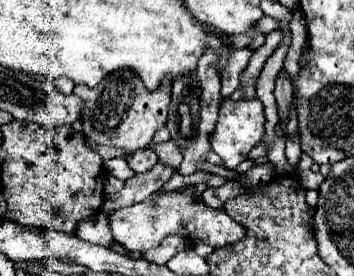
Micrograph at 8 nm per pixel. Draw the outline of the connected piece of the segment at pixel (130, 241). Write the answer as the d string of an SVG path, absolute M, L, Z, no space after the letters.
M189 187L187 191L179 193L179 191L171 191L171 193L161 193L157 197L157 201L143 201L137 203L133 207L125 207L115 211L109 217L111 223L111 231L113 231L113 239L123 245L127 251L135 251L135 253L145 253L153 247L157 247L161 243L161 239L169 233L181 235L187 243L195 243L195 241L203 241L211 247L225 247L237 239L243 239L245 231L241 229L241 225L237 225L227 213L223 213L223 209L209 209L203 205L203 201L193 201L193 187Z

